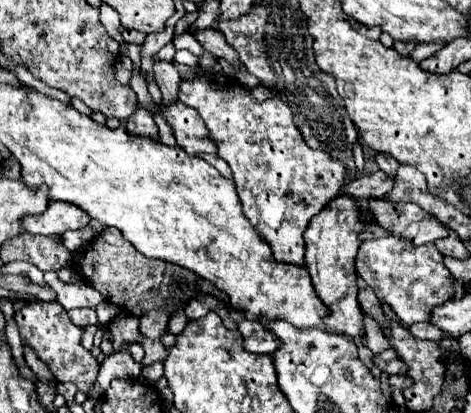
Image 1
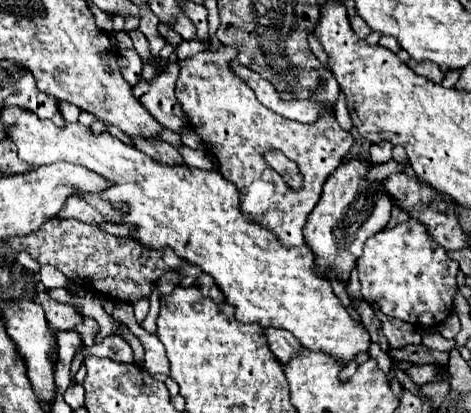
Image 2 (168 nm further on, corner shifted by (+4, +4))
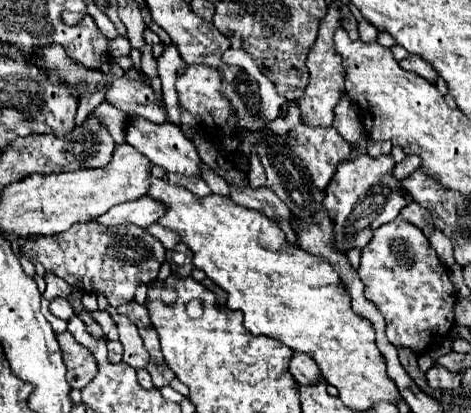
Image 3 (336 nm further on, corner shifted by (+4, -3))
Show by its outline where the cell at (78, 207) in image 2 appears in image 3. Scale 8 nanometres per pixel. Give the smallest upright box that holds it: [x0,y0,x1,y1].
[97,195,165,227]

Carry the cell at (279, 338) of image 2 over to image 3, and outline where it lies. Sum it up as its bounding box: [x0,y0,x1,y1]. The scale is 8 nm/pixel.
[289,353,323,385]

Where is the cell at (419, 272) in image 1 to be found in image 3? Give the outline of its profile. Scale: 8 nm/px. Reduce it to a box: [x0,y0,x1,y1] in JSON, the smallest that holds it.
[359,219,455,355]

